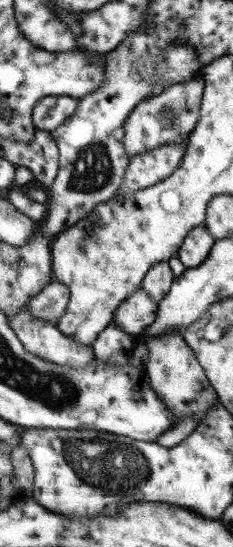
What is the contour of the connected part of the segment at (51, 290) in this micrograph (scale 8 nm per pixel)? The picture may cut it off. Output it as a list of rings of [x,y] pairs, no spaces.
[[[62,282],[47,283],[39,294],[32,296],[26,305],[33,318],[57,323],[68,304],[68,287]]]

